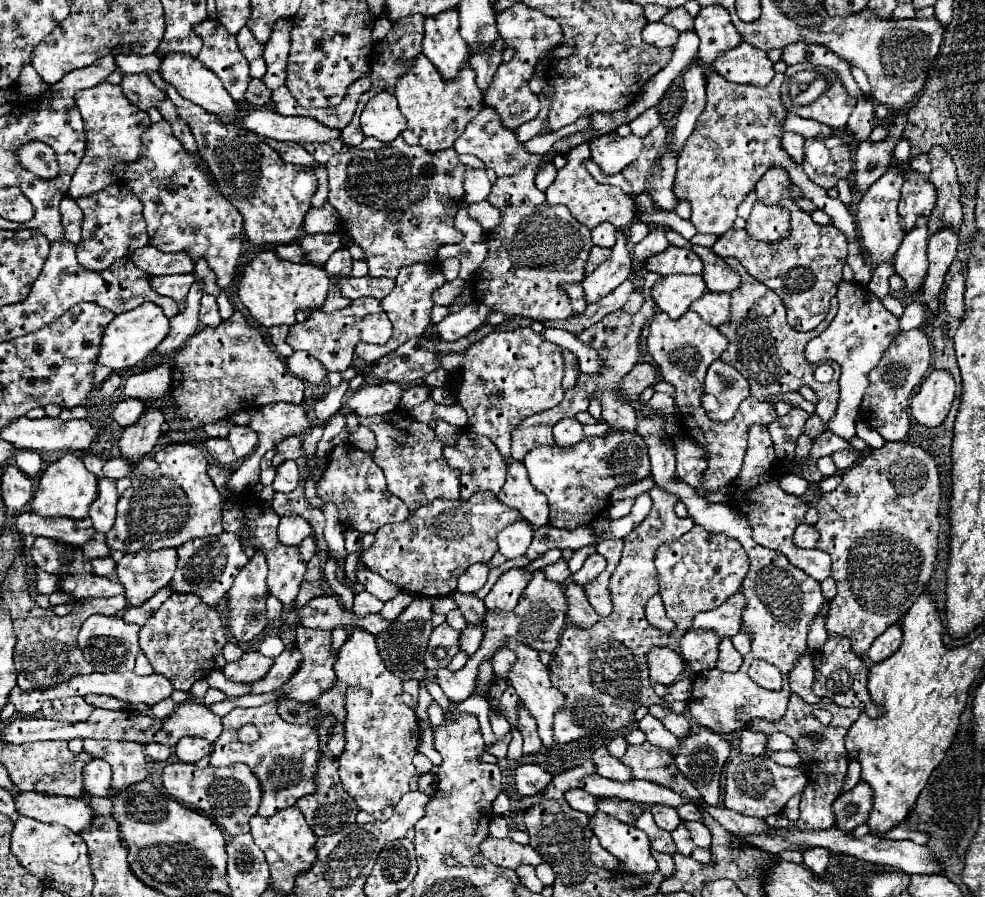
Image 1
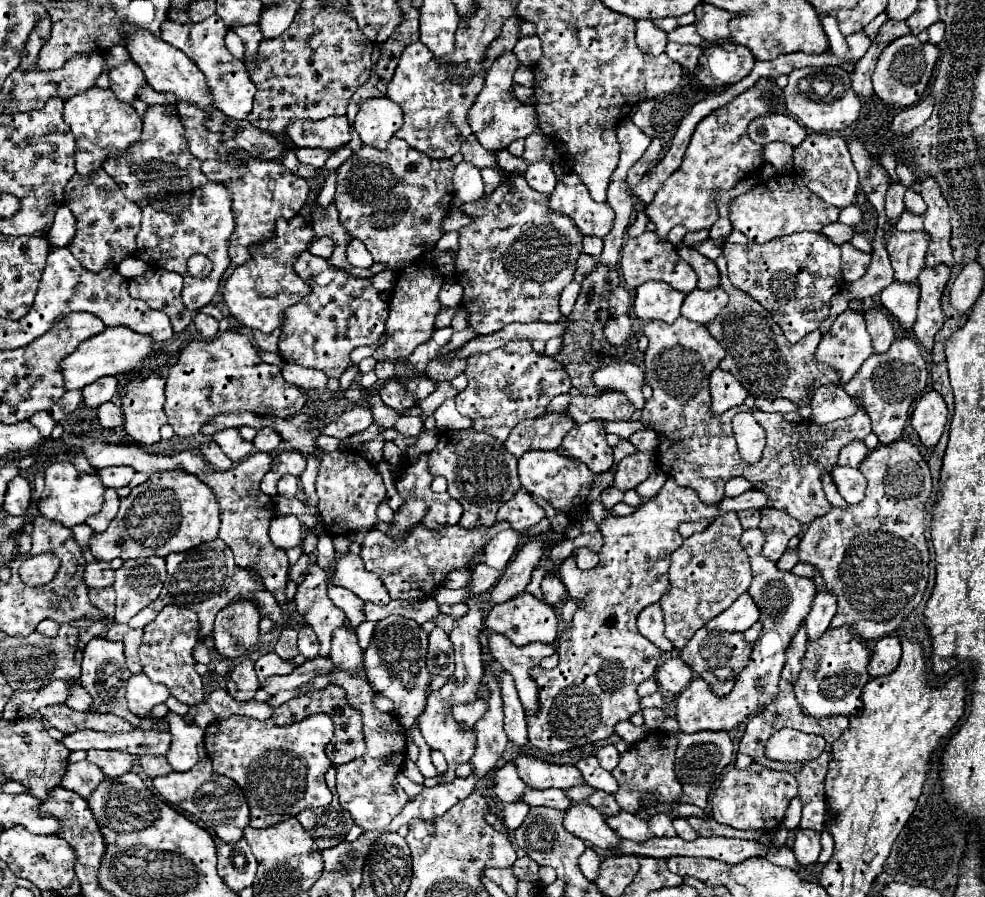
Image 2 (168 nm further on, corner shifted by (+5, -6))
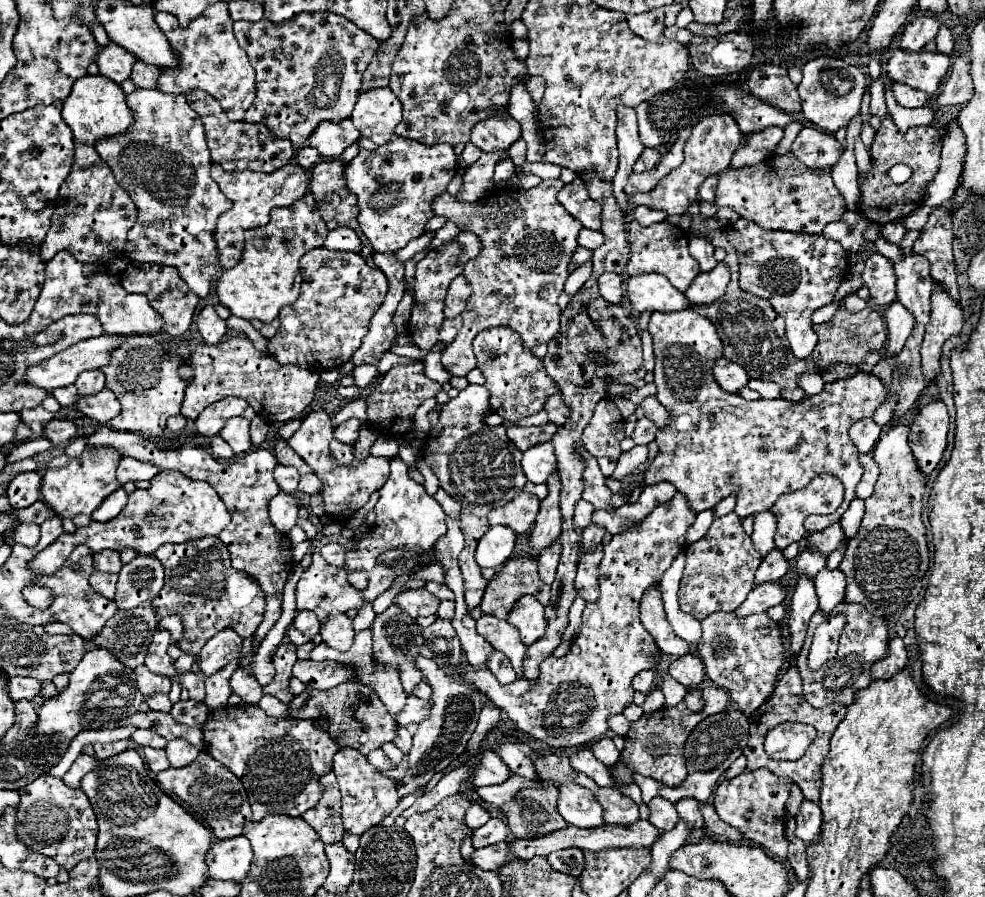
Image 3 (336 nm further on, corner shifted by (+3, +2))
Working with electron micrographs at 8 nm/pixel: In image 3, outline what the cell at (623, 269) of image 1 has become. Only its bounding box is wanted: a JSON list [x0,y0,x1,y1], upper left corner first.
[614,107,644,211]

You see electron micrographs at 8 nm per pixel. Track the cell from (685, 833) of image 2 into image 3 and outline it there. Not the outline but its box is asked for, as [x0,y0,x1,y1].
[676,799,704,827]

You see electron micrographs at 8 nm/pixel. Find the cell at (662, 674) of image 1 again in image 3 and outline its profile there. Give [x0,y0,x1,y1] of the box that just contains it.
[668,653,706,689]

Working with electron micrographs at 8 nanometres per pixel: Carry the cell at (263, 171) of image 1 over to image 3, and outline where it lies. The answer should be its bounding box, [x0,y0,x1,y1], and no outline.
[212,163,310,269]

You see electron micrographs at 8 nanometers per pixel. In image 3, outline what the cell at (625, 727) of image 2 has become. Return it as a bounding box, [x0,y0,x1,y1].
[608,715,630,735]

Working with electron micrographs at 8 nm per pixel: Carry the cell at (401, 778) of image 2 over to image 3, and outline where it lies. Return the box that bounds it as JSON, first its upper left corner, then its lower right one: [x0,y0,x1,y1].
[366,749,392,769]

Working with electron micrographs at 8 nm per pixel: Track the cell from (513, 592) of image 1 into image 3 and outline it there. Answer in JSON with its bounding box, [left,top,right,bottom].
[530,471,562,553]

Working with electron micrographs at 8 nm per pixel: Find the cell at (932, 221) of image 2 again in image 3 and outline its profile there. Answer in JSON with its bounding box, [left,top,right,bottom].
[914,207,960,303]

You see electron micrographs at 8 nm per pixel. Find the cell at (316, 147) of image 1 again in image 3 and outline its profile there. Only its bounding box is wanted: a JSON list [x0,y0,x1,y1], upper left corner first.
[296,147,320,171]

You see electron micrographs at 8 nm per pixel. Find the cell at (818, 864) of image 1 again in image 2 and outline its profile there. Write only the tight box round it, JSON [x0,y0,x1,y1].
[792,831,820,865]

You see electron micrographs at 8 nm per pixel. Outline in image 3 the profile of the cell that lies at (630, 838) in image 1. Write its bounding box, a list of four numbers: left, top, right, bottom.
[558,783,604,829]

